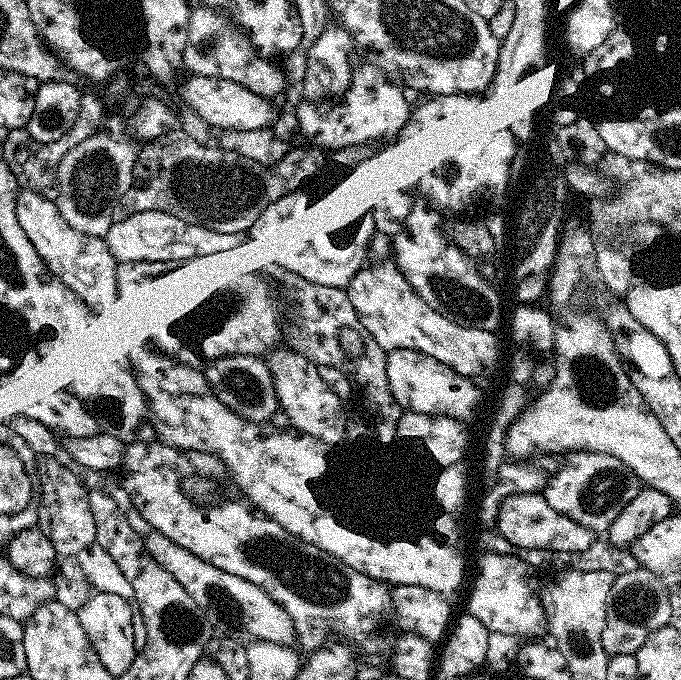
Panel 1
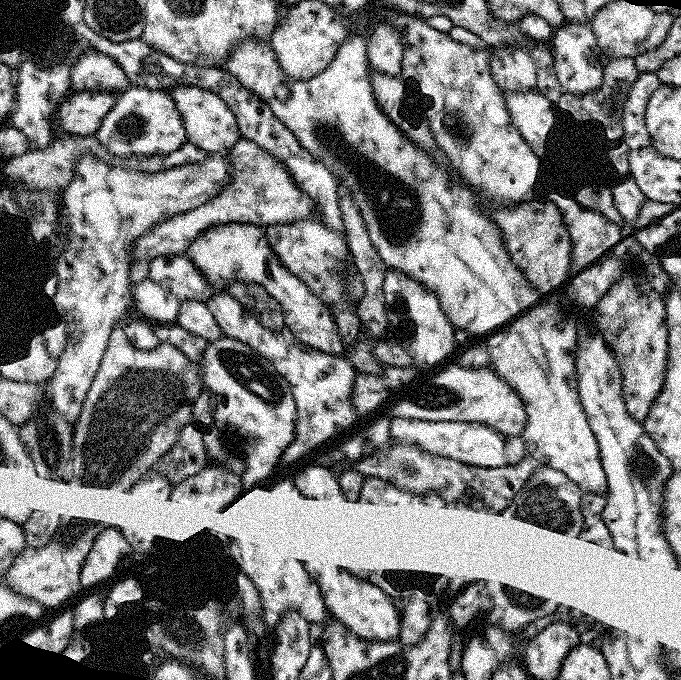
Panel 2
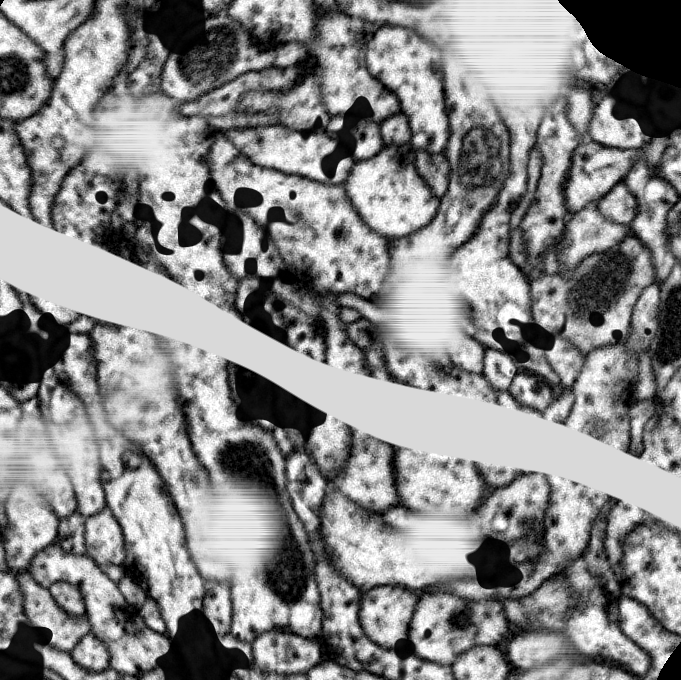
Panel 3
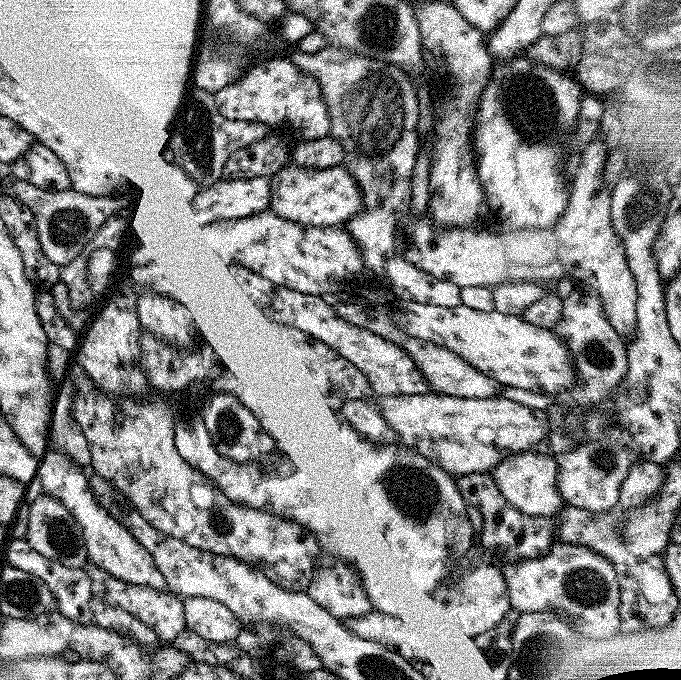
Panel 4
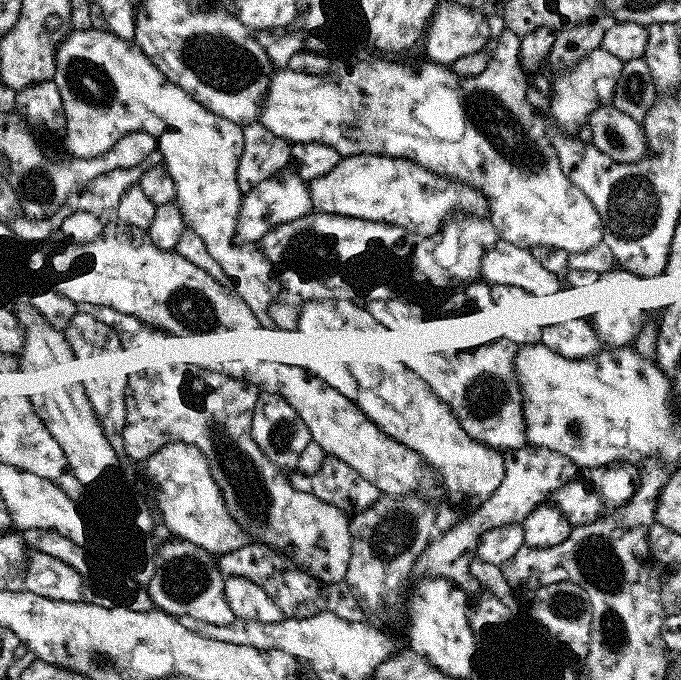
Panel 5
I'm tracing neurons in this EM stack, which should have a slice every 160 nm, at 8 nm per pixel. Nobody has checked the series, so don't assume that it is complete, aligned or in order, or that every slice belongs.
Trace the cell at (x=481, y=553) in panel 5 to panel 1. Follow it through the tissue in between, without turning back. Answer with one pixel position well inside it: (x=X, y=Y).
(x=526, y=521)

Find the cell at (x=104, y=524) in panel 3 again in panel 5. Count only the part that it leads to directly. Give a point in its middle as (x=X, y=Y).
(x=248, y=602)

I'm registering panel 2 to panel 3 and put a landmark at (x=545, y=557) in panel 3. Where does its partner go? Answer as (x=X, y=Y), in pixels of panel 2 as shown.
(x=85, y=205)

